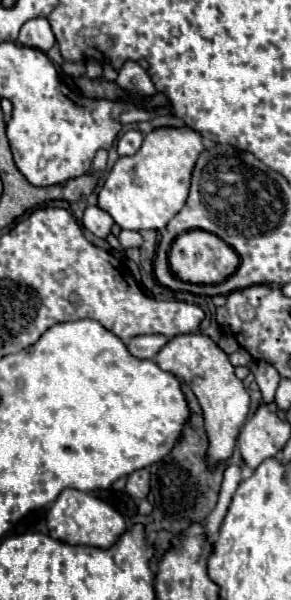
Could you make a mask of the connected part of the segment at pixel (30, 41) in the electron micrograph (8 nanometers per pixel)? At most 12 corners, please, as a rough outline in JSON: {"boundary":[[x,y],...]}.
{"boundary":[[32,19],[18,41],[48,51],[56,39],[48,19]]}

